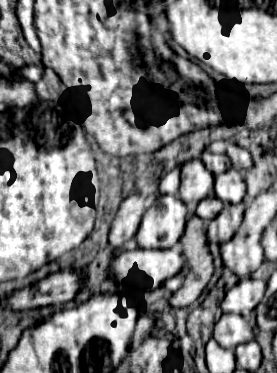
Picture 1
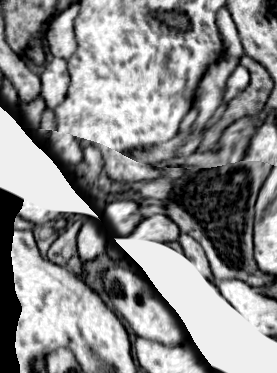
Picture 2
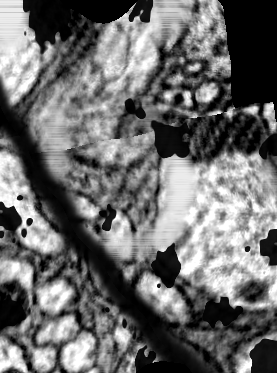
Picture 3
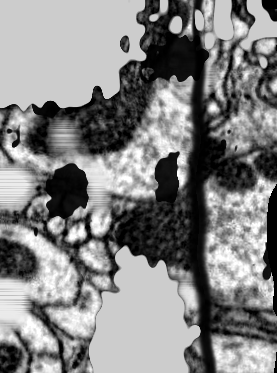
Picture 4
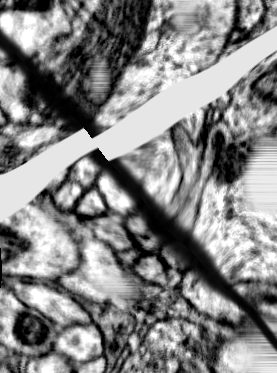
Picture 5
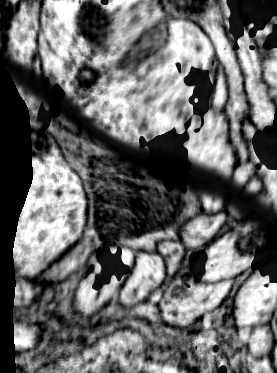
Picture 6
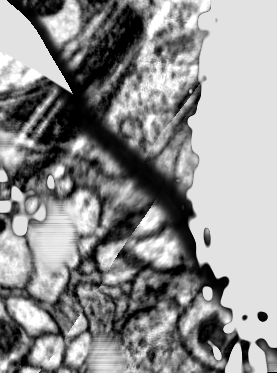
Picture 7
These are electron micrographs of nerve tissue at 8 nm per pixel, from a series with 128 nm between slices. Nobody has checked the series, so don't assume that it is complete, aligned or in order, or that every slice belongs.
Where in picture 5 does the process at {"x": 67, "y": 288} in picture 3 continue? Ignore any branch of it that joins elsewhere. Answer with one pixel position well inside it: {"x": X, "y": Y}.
{"x": 39, "y": 296}

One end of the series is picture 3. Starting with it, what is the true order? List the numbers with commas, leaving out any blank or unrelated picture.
3, 1, 7, 5, 4, 6, 2

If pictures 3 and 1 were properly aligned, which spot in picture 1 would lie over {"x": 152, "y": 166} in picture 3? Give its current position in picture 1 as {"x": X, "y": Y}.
{"x": 106, "y": 143}

